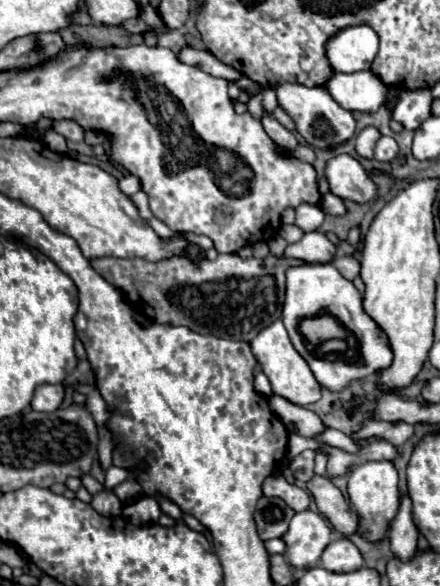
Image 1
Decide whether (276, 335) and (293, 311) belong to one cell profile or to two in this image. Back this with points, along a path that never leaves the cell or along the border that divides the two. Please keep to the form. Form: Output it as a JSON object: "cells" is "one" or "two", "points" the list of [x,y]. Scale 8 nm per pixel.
{"cells":"two","points":[[281,318],[294,349],[306,360],[306,363],[310,366],[310,371],[314,374],[316,381],[318,381],[322,389]]}

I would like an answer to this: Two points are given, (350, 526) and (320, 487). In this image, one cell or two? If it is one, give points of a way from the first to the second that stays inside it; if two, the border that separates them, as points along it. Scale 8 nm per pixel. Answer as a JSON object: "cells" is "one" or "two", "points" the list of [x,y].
{"cells":"one","points":[[331,508]]}

